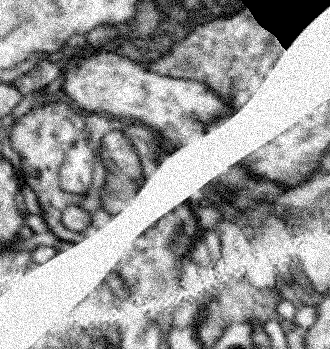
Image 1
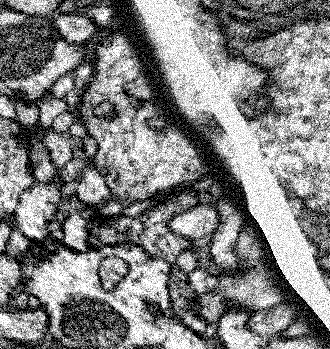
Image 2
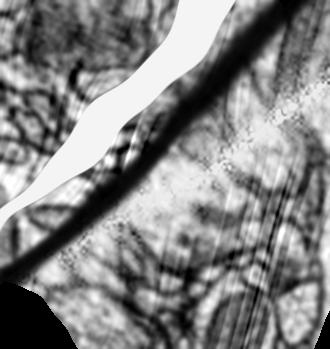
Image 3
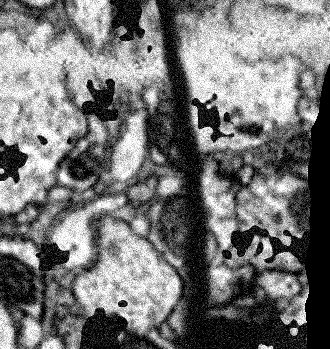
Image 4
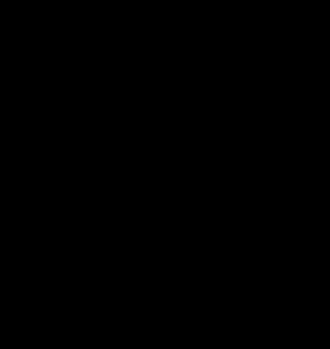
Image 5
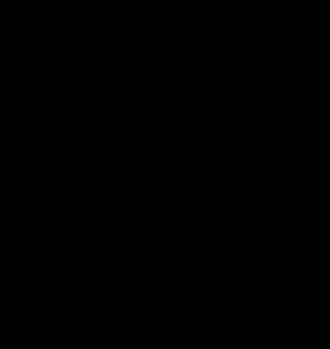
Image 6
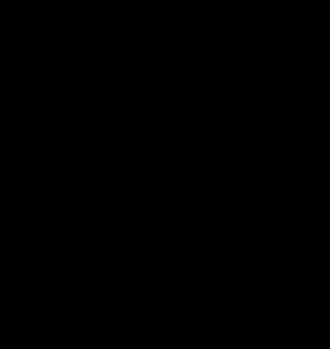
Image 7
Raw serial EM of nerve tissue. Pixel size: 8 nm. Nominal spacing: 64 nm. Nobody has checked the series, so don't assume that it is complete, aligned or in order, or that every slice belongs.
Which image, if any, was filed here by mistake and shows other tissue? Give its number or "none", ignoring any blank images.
4

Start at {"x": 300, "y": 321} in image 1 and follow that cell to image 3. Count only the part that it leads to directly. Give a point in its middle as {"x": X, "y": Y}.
{"x": 44, "y": 107}

